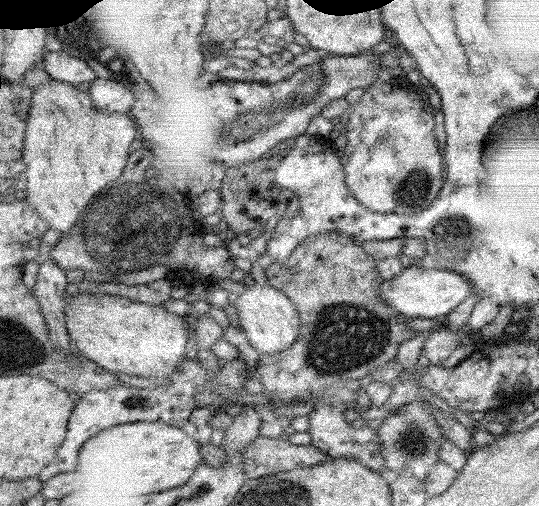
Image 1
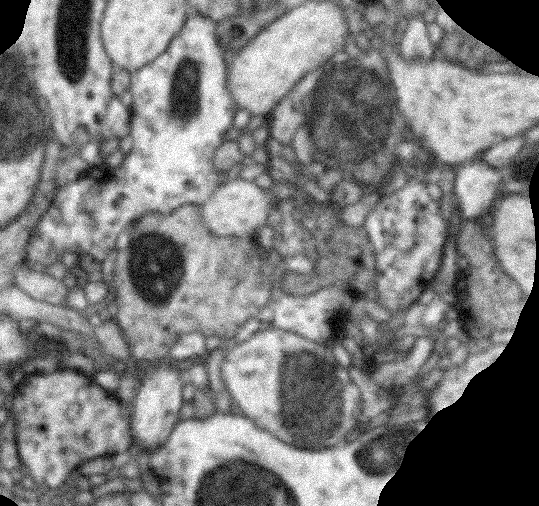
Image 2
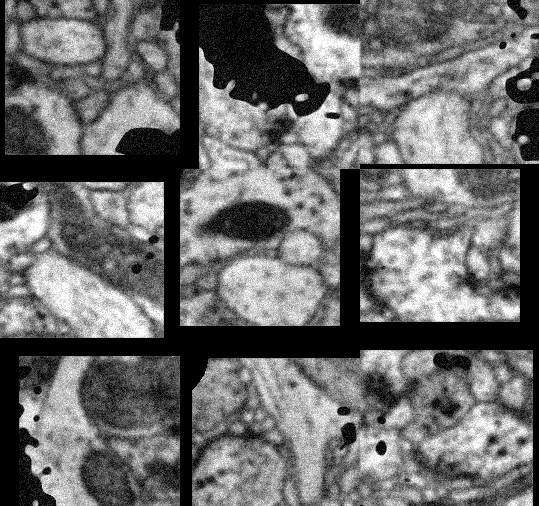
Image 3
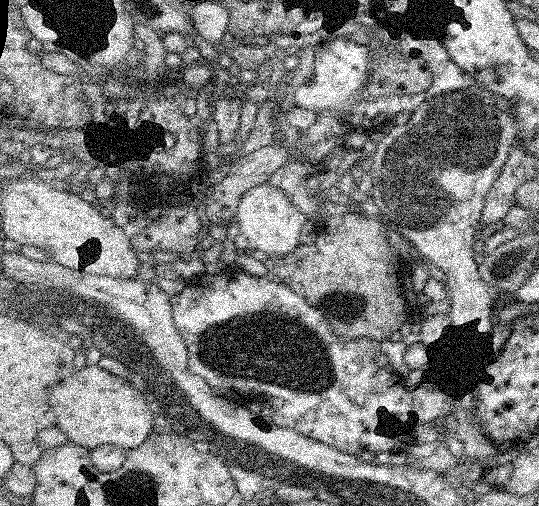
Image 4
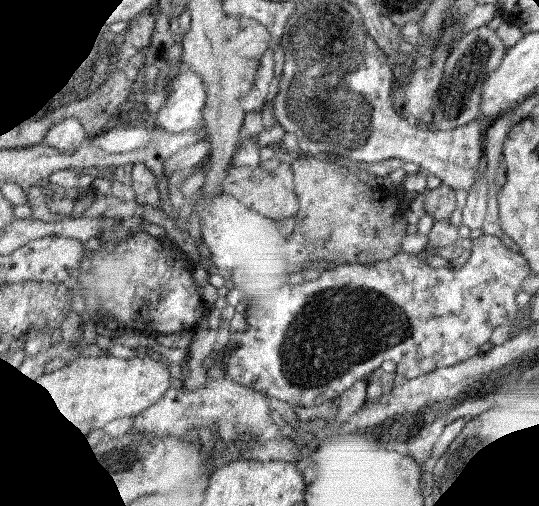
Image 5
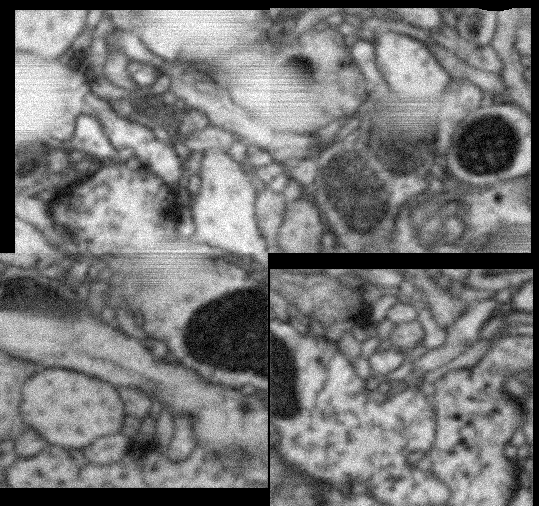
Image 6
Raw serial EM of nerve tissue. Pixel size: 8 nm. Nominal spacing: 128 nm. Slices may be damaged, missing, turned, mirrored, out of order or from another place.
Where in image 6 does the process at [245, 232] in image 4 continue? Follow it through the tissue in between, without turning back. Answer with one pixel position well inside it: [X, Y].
[225, 211]

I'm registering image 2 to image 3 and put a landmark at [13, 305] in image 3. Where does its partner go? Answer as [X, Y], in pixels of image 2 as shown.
[286, 121]

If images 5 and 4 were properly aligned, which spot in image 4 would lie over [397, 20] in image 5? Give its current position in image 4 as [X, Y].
[529, 164]

